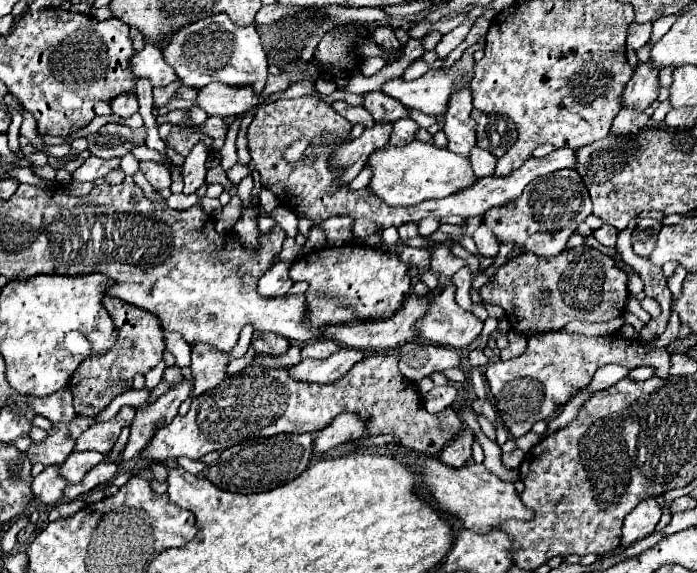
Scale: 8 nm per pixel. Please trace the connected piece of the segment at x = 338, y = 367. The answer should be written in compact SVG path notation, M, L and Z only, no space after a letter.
M340 348L326 360L302 360L300 364L290 368L292 378L308 380L308 382L334 382L342 378L356 362L364 358L362 350L356 348Z

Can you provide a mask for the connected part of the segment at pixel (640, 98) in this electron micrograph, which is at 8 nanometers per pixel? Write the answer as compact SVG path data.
M644 62L640 64L630 82L624 88L622 94L622 106L624 108L638 108L638 110L646 110L658 96L658 68L654 68L654 64Z

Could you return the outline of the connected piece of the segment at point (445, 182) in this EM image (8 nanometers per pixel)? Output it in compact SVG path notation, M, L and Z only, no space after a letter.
M418 140L400 148L388 144L370 156L368 166L374 172L370 182L372 192L390 206L414 206L426 198L446 198L462 188L470 188L470 184L476 182L468 158Z

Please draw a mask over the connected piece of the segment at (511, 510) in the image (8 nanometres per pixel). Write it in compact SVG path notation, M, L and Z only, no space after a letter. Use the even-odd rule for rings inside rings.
M420 460L424 482L428 484L430 492L434 494L438 506L444 510L450 510L458 514L468 530L476 530L480 534L486 534L490 530L496 530L502 522L514 518L514 520L532 520L534 512L526 508L514 490L512 482L500 480L490 470L486 470L484 464L464 466L464 468L450 468L438 460Z

